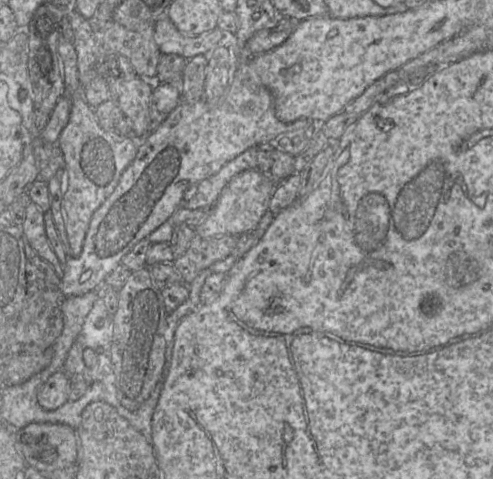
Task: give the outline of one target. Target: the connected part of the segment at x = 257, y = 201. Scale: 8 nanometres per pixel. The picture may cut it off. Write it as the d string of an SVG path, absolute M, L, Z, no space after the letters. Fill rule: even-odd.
M250 169L237 174L222 190L210 214L194 227L196 236L242 235L256 232L261 219L269 211L270 200L276 186L277 183L259 170Z

